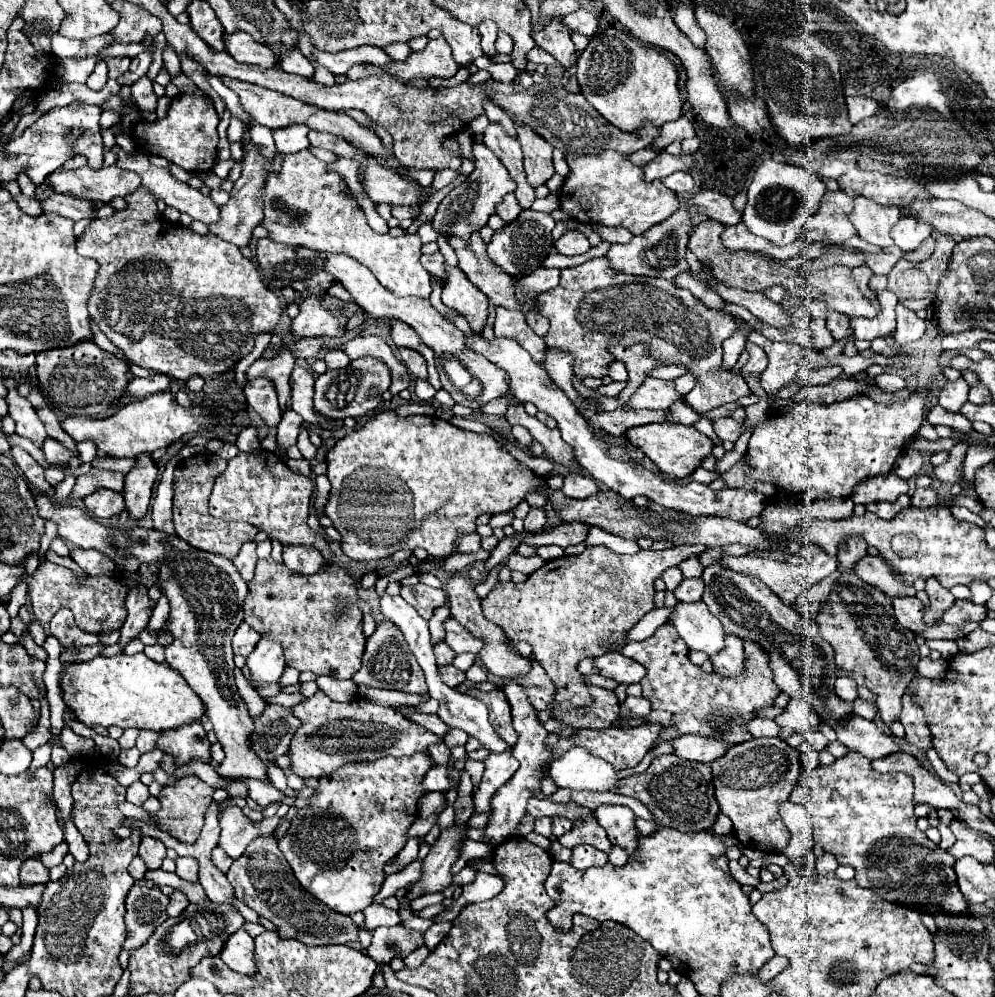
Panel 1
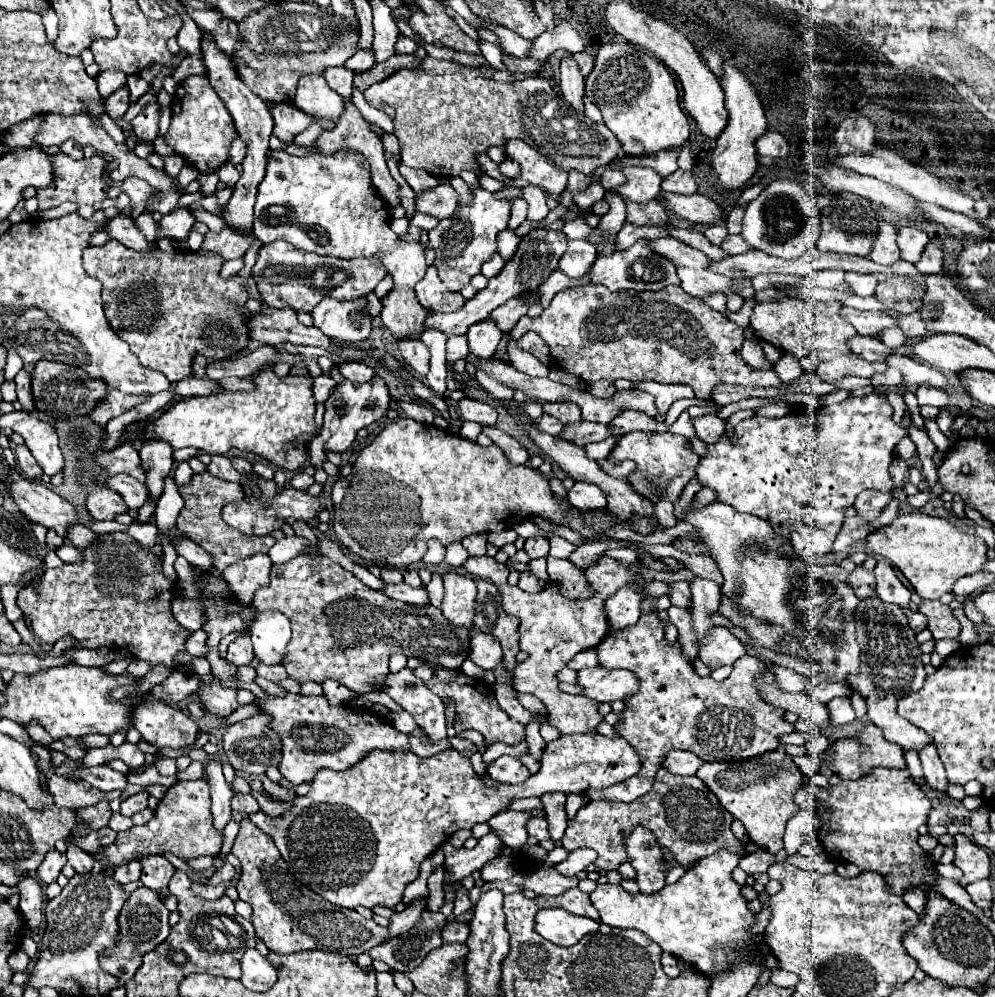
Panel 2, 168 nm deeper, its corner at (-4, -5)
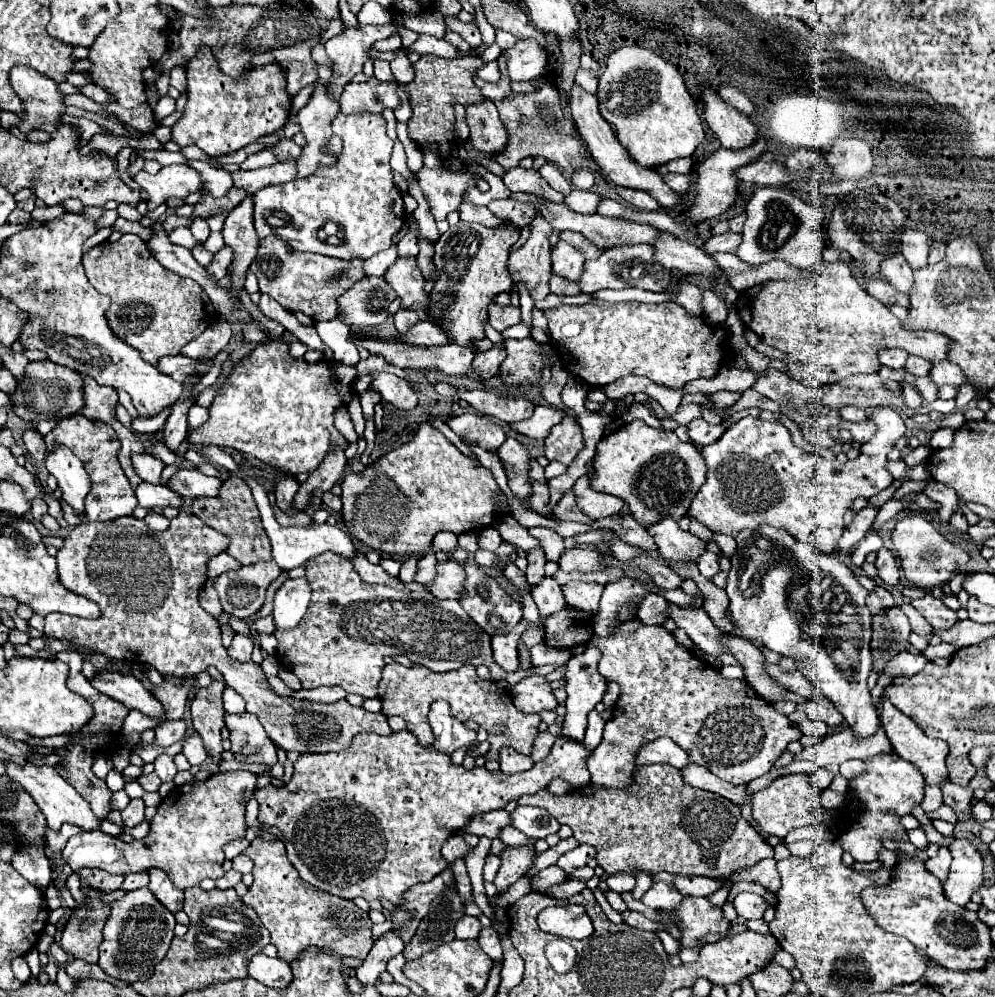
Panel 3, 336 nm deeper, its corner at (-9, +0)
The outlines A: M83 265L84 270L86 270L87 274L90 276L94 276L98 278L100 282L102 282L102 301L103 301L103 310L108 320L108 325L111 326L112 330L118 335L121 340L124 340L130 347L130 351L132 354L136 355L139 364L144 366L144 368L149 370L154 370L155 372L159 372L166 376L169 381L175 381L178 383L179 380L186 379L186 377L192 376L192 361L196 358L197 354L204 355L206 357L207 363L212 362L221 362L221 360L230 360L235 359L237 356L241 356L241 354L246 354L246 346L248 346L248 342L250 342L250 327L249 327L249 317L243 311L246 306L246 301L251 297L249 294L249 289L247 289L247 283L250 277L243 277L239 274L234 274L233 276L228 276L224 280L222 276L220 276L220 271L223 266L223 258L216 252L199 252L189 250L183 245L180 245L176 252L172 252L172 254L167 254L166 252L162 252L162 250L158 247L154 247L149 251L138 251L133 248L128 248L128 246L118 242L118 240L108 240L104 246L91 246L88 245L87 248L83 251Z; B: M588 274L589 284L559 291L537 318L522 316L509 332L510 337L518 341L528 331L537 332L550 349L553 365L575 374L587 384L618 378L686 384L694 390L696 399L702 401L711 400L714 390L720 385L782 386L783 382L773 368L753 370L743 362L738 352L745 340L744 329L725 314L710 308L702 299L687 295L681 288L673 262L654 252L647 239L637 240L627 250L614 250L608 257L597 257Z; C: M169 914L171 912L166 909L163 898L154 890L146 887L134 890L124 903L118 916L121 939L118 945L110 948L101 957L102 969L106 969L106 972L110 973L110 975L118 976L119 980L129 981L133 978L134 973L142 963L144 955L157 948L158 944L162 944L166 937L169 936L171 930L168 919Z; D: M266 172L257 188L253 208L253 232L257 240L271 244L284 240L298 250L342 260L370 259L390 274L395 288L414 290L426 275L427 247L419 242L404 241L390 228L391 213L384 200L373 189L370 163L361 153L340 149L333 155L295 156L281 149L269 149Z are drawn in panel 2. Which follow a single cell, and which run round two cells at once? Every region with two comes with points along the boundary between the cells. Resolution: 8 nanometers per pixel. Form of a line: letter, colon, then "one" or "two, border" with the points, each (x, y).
A: one
B: two, border (590, 282), (603, 284), (611, 290), (631, 288), (653, 291), (668, 284), (679, 284)
C: one
D: one

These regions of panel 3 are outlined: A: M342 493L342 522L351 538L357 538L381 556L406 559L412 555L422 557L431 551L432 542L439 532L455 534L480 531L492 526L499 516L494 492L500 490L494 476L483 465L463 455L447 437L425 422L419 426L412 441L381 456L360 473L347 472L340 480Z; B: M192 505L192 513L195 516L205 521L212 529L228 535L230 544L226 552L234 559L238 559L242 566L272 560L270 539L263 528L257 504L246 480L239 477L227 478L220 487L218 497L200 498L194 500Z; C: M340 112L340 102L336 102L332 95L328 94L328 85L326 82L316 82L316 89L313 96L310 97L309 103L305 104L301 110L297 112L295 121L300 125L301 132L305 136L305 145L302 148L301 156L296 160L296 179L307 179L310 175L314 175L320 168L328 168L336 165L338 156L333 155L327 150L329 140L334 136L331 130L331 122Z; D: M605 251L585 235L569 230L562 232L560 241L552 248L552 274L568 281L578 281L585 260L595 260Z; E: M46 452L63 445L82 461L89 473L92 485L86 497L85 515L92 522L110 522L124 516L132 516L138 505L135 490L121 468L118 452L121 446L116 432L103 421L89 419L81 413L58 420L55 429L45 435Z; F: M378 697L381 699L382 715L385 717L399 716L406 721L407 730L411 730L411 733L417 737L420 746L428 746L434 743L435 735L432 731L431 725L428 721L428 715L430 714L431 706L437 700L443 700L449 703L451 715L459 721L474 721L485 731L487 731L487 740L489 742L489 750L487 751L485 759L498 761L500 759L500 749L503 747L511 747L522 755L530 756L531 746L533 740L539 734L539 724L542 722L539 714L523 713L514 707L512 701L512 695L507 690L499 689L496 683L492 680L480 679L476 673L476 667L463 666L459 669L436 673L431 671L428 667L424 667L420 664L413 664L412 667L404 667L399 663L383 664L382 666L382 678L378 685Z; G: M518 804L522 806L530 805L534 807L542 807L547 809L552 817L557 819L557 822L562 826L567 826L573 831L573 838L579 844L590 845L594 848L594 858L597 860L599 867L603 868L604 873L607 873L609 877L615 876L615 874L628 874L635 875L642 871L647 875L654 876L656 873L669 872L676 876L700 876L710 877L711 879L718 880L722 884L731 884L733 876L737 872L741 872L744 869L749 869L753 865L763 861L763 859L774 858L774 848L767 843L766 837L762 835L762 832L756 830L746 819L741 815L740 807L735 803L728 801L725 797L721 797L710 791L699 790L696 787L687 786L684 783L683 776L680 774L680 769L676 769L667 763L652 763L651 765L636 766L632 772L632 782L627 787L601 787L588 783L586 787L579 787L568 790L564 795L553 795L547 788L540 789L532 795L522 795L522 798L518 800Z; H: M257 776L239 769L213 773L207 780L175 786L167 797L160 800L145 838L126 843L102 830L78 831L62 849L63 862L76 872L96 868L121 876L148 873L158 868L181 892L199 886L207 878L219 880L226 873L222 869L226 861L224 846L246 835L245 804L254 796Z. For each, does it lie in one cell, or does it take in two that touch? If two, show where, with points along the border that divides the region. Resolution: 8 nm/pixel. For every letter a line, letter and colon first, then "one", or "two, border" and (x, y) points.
A: one
B: one
C: one
D: two, border (560, 240), (565, 240), (571, 244), (586, 259)
E: one
F: one
G: one
H: one

